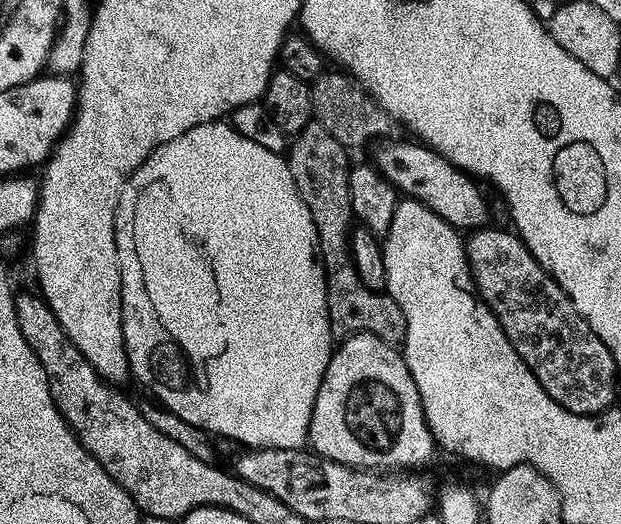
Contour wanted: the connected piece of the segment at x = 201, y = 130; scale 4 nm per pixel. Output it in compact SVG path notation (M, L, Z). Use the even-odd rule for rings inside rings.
M218 120L215 122L204 122L179 136L175 136L171 141L164 142L159 148L155 148L147 156L144 164L137 167L128 178L125 179L125 187L121 189L121 195L117 197L117 211L113 217L113 227L115 228L115 240L117 241L117 259L121 269L121 323L123 324L123 340L125 341L125 354L129 358L129 367L132 377L138 378L151 393L154 394L156 401L162 407L171 411L177 417L181 417L187 424L194 425L195 428L204 430L210 435L230 438L234 444L240 444L245 448L256 448L258 450L299 450L308 443L309 425L311 416L315 408L317 393L321 387L323 376L327 372L329 357L333 355L335 349L334 331L329 324L329 306L325 302L325 288L327 279L324 269L319 261L319 247L317 245L317 229L311 220L311 212L307 204L298 197L292 199L293 206L285 206L289 202L290 196L296 195L297 185L291 176L291 168L288 161L280 153L268 151L262 145L255 143L253 139L248 139L241 135L228 121Z

